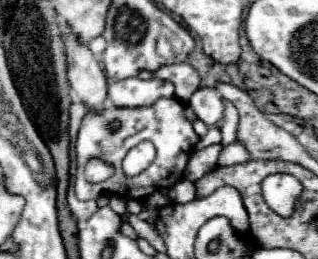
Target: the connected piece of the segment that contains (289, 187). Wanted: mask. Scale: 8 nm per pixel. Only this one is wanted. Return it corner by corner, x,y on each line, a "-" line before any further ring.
277,173
266,177
262,182
264,199
279,199
280,216
290,216
295,210
296,200
302,194
302,184
298,178

